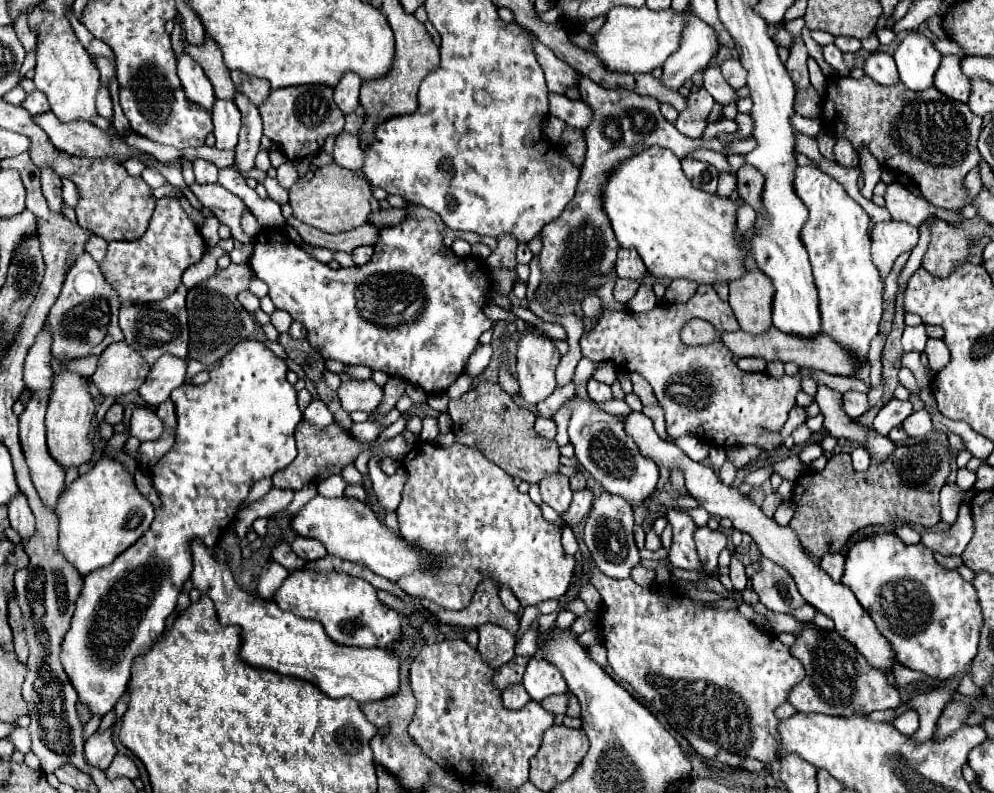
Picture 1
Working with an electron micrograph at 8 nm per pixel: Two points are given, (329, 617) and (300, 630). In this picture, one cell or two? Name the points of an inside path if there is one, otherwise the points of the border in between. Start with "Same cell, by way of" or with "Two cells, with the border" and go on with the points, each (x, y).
Two cells, with the border (292, 613), (305, 620), (319, 621), (322, 624), (322, 627), (324, 627), (325, 636), (328, 636), (329, 639)

